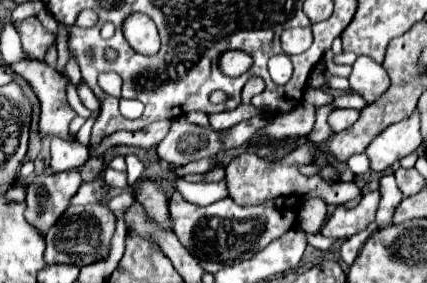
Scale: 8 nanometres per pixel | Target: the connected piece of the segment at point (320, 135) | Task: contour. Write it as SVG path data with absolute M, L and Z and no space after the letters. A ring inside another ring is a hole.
M325 104L325 106L317 108L317 120L315 120L315 126L313 126L311 134L309 134L309 140L311 140L311 142L327 140L327 136L333 134L331 128L327 128L327 116L329 116L333 110L335 110L335 108L333 108L331 104Z

